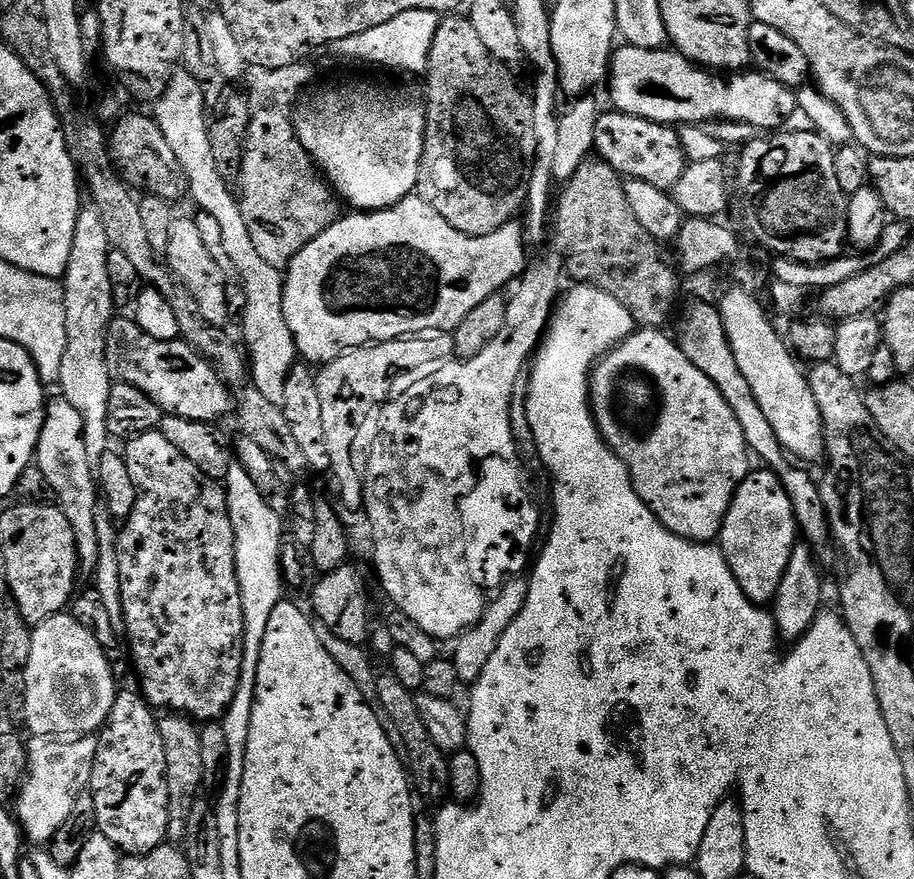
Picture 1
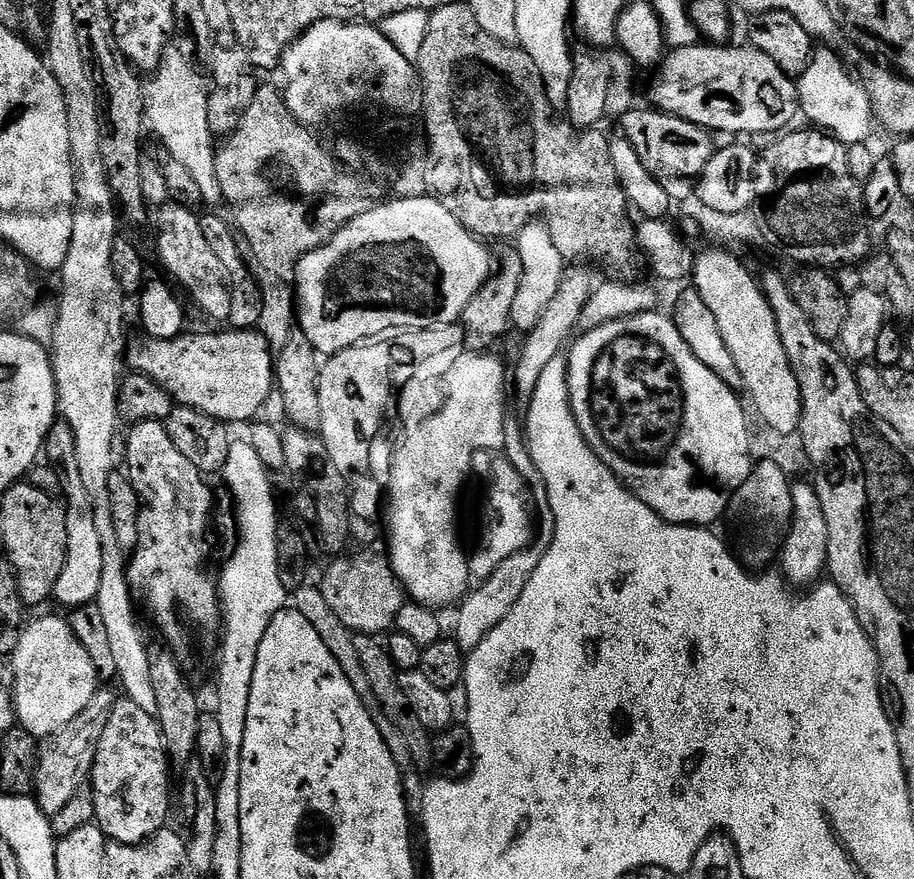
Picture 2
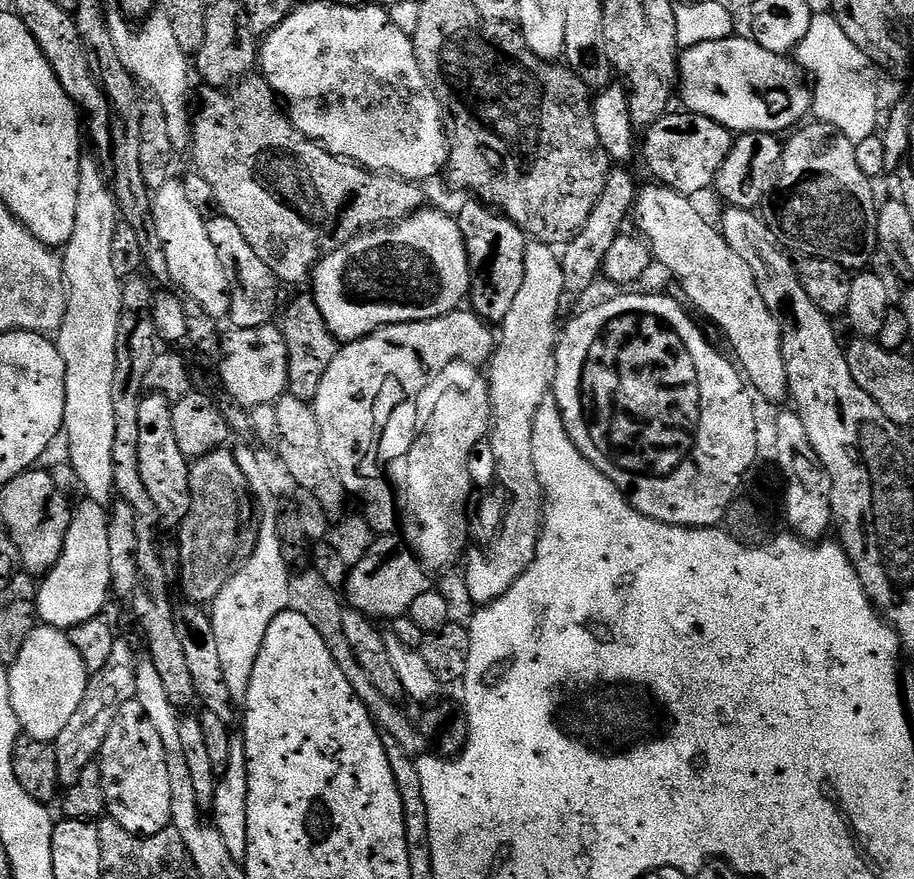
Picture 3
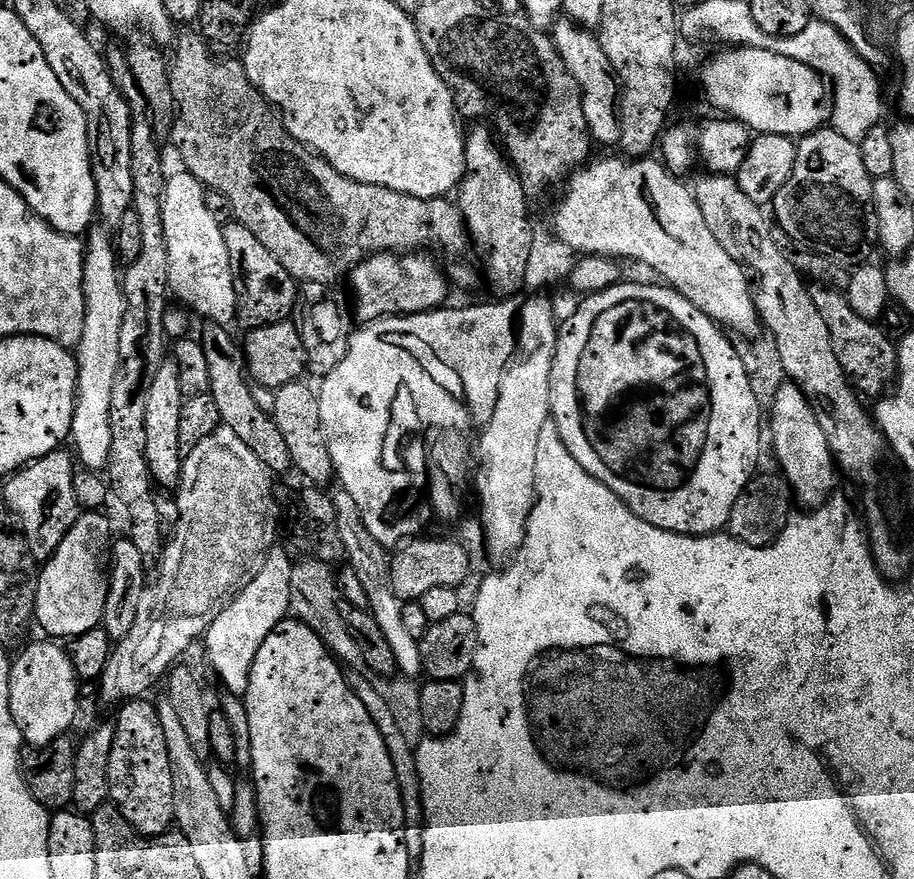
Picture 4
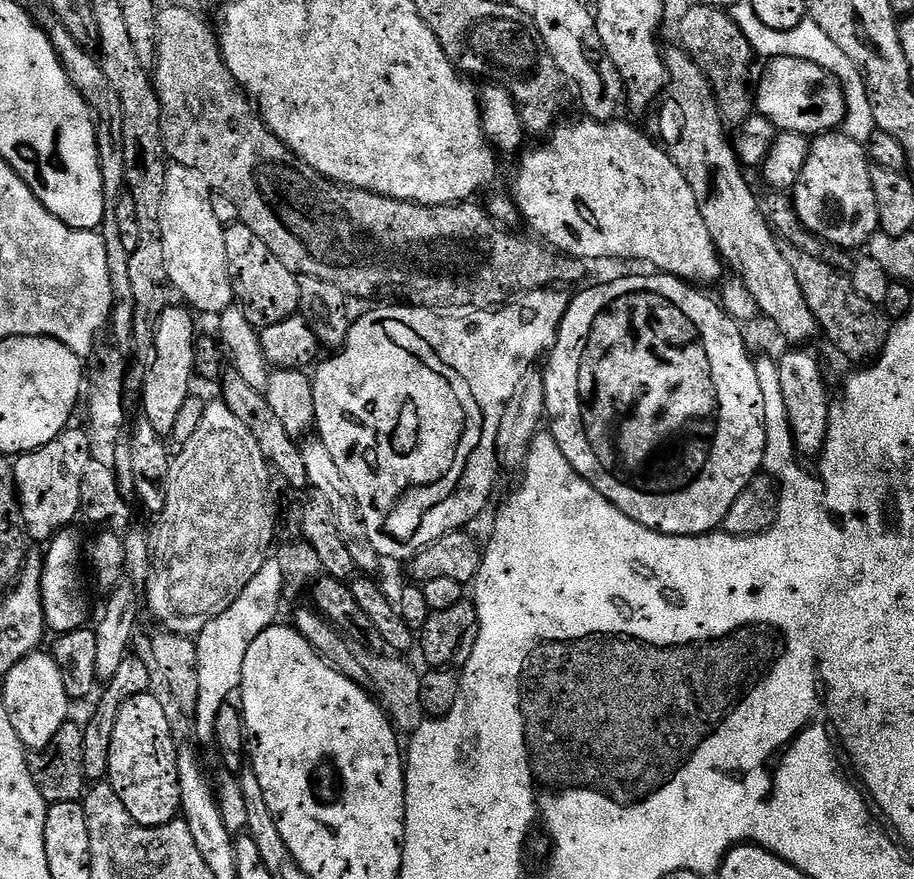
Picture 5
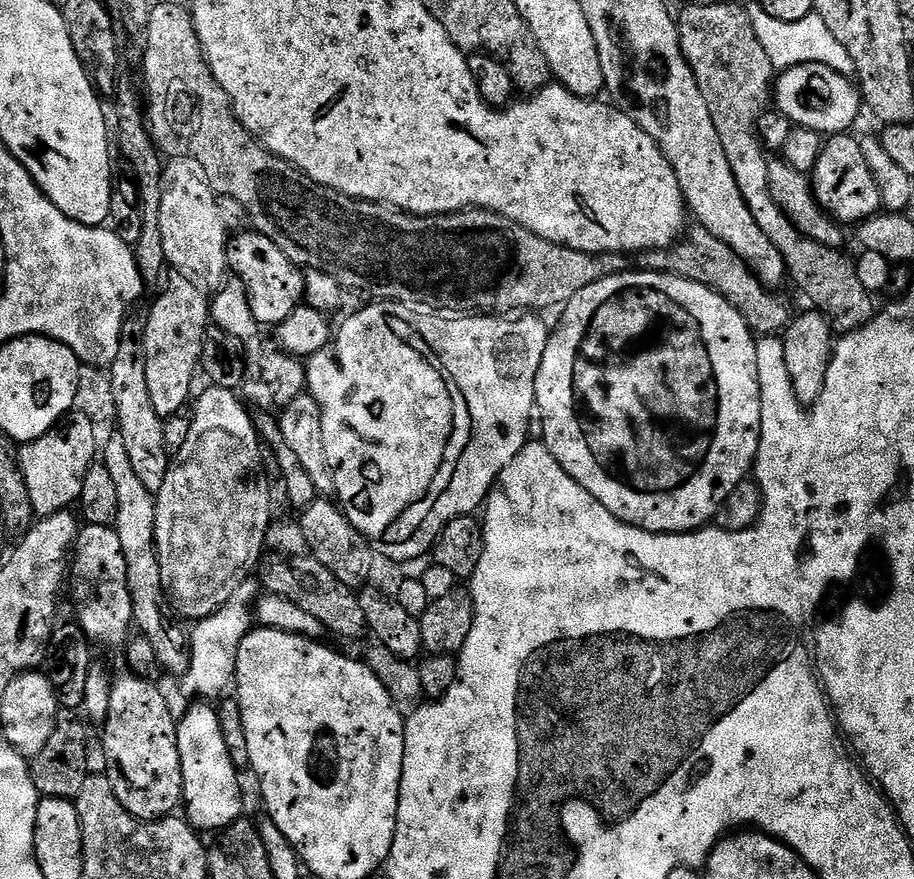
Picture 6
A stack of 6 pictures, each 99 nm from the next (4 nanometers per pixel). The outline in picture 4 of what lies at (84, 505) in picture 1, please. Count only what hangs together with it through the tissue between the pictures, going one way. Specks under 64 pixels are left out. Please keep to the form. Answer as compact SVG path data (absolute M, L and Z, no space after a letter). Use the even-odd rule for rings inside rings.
M100 510L81 511L74 526L70 526L66 538L62 538L58 550L39 569L40 581L34 620L38 628L40 624L41 630L48 635L45 637L81 636L86 634L86 630L94 630L103 625L108 593L106 557L113 539L112 524L104 514Z

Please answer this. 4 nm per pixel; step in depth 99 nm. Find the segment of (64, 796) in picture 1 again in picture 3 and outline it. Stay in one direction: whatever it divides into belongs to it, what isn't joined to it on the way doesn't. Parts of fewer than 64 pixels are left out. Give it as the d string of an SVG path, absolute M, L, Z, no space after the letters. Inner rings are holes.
M117 642L106 666L91 673L86 694L82 698L82 706L74 710L74 718L66 722L66 730L62 730L62 734L58 734L54 741L61 785L78 782L78 774L82 774L82 770L86 770L86 766L90 766L99 757L102 742L106 742L106 734L110 734L110 726L114 726L118 710L122 710L122 706L126 706L126 702L130 702L136 695L137 659L137 653L132 653L130 645Z

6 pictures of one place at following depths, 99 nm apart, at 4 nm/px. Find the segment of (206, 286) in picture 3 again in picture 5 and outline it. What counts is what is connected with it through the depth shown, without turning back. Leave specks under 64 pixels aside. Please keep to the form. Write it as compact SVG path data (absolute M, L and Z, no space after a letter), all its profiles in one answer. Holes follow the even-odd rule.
M173 163L166 174L166 194L162 194L162 246L166 246L166 270L168 282L184 295L183 303L197 313L209 312L212 318L233 307L232 279L230 262L226 258L225 225L218 222L212 205L213 191L208 187L206 178L190 166Z

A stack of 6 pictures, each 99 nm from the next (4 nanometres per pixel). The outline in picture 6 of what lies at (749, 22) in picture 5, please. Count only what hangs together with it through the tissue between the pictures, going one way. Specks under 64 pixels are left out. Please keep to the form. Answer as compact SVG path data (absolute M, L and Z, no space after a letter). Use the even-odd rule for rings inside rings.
M758 2L747 5L746 11L754 26L754 34L758 34L758 40L762 42L762 50L770 54L773 69L783 70L799 64L825 64L838 74L855 77L854 58L850 58L846 46L842 46L842 42L830 34L830 26L826 26L820 16L813 14L798 22L782 22L779 18L770 18L770 14L766 14Z

